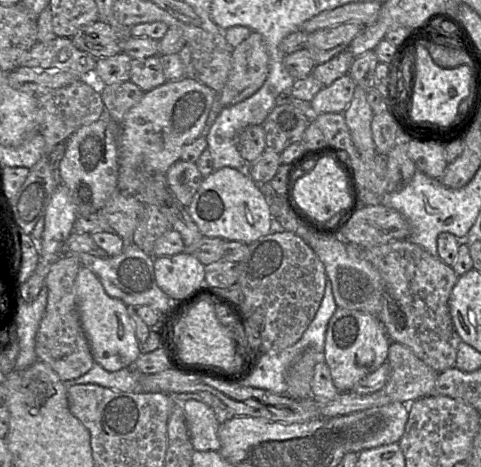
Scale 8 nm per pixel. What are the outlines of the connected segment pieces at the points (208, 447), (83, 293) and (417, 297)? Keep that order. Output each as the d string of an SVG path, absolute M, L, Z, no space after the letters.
M193 399L183 403L191 443L196 451L218 451L221 444L218 437L220 423L210 406Z
M81 266L75 280L76 304L81 326L87 337L95 363L108 372L133 366L140 356L133 321L127 305L109 296L99 278L87 267Z
M408 239L363 248L363 257L378 270L381 277L382 302L378 318L391 342L410 348L419 359L438 373L454 367L458 345L462 340L453 326L449 309L450 294L459 277L452 267Z

